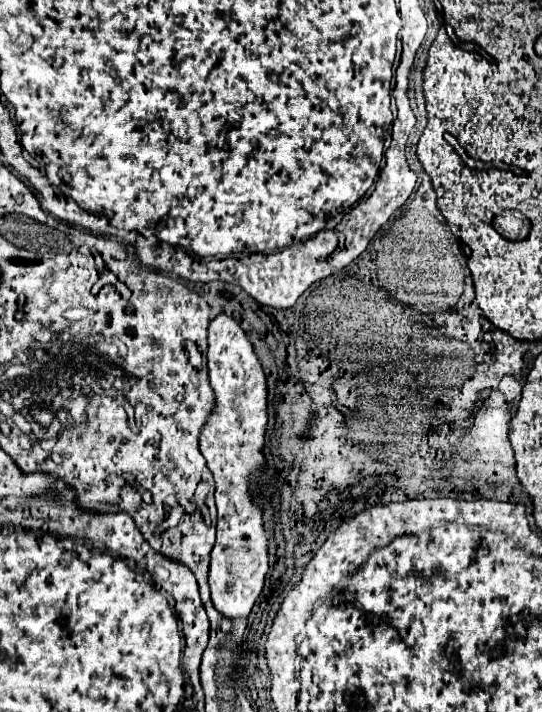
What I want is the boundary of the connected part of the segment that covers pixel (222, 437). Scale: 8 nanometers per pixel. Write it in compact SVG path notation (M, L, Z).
M218 315L208 327L208 375L216 393L216 409L200 435L200 451L216 479L218 537L212 549L210 591L216 611L228 619L246 619L260 597L268 573L268 533L264 529L264 509L250 493L252 473L266 471L262 447L266 443L266 373L254 347L240 327L228 315Z

